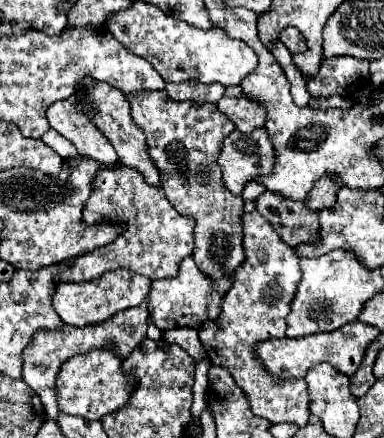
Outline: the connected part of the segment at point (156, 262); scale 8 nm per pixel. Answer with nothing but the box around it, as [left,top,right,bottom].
[56,164,194,282]

